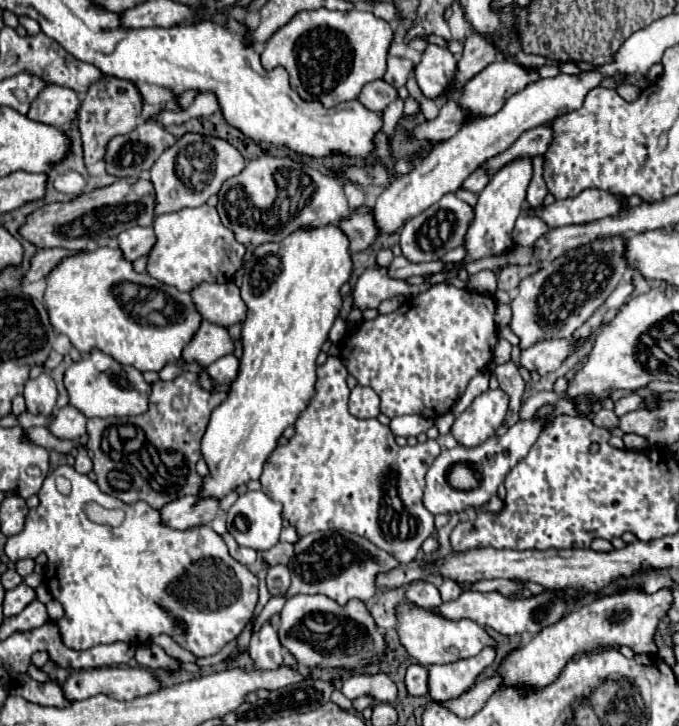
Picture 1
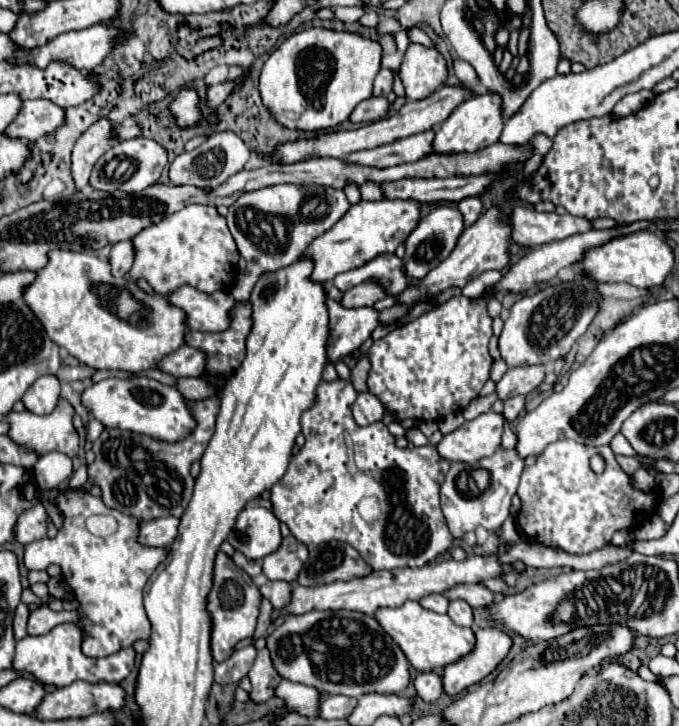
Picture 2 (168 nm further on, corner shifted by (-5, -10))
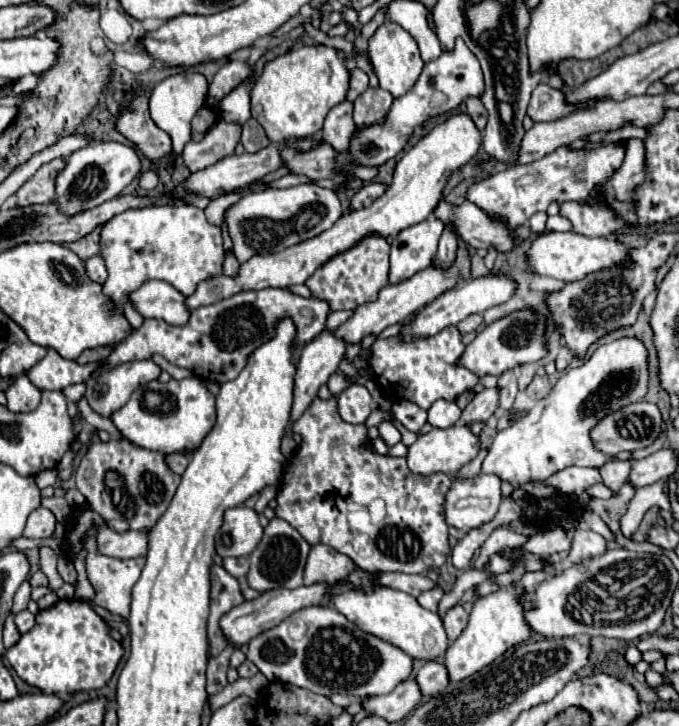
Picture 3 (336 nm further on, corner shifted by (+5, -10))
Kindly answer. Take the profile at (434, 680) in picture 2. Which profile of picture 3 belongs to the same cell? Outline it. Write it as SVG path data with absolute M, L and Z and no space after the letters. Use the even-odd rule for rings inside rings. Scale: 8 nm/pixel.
M428 660L428 662L420 668L416 680L418 680L418 684L420 684L422 694L430 694L430 696L440 694L440 692L448 686L448 682L450 682L450 680L448 680L448 670L446 670L446 666L440 664L440 662L436 662L436 660Z

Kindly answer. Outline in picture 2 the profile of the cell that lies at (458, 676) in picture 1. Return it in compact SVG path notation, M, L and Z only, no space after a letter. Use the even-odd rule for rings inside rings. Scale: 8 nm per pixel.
M496 628L476 630L476 648L470 656L450 664L442 674L442 688L448 696L456 696L486 678L508 654L512 638Z

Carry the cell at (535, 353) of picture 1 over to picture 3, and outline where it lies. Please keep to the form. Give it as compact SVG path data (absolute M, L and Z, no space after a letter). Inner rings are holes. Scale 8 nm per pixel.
M486 388L480 394L476 394L474 400L462 410L460 420L466 426L472 426L474 422L482 422L484 424L494 414L496 406L498 406L498 392L496 392L496 388L490 388L490 390Z

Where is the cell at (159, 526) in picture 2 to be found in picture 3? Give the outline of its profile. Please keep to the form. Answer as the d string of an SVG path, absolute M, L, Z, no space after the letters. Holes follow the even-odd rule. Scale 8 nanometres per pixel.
M102 526L96 534L98 552L112 558L138 558L148 552L148 534L144 532L114 532L108 526Z

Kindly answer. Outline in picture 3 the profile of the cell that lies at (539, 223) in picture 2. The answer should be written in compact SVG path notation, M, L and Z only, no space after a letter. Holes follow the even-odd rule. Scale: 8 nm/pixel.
M440 200L434 208L434 216L444 222L444 226L452 226L458 240L472 248L496 248L498 252L510 252L510 228L500 224L500 220L488 220L480 208L472 202L464 202L460 206Z

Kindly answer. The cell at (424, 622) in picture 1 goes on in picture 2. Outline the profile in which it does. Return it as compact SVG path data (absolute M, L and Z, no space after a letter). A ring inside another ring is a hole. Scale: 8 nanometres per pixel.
M408 600L406 604L398 608L378 608L376 620L392 636L392 640L402 648L410 666L414 666L420 672L442 670L448 664L454 664L466 654L470 654L476 646L476 636L472 628L454 624L448 614L424 610L418 602Z

